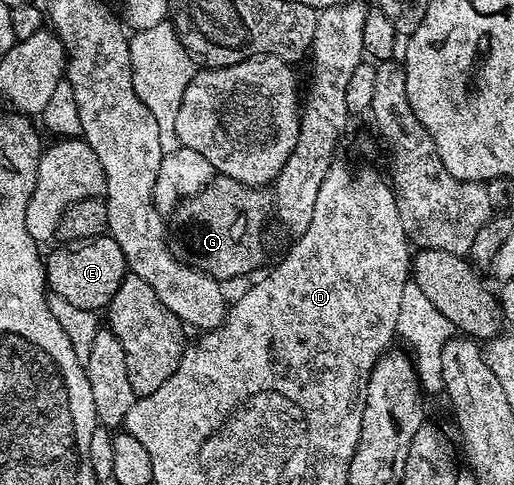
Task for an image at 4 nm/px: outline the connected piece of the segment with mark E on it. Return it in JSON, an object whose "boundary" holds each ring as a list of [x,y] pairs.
{"boundary":[[[106,233],[78,245],[59,245],[51,256],[46,256],[45,270],[50,294],[65,297],[65,301],[77,305],[77,309],[96,313],[110,305],[113,293],[117,293],[121,281],[129,274],[121,245]]]}

